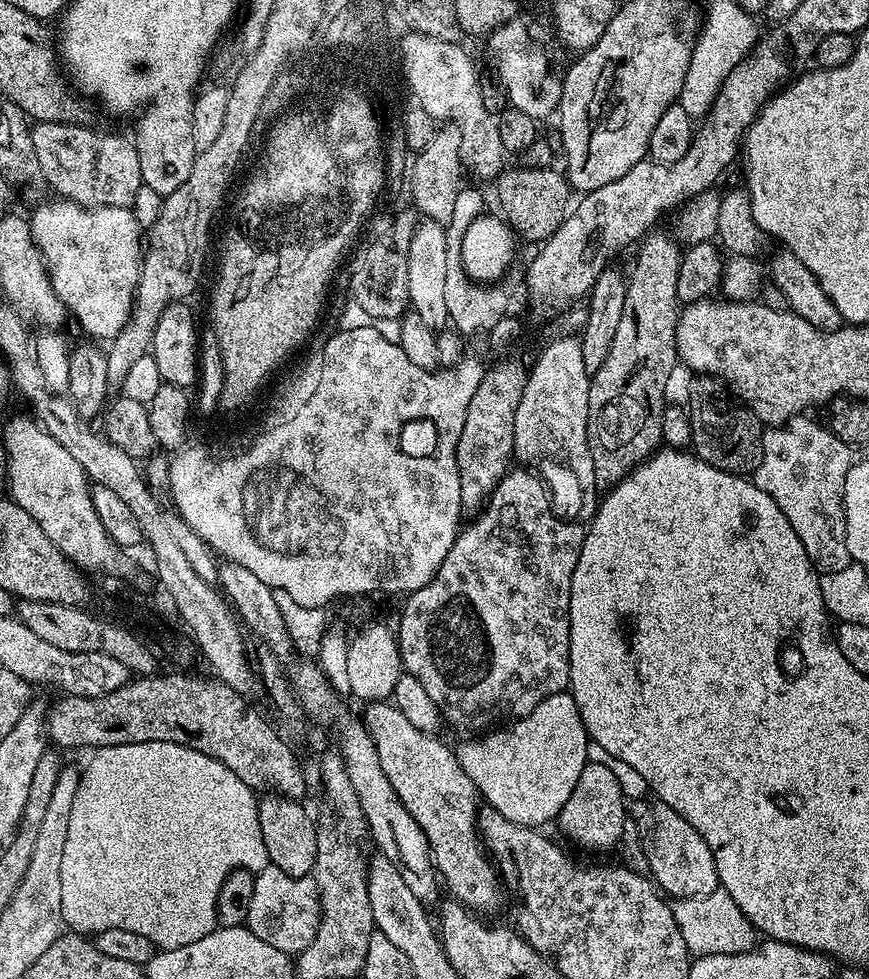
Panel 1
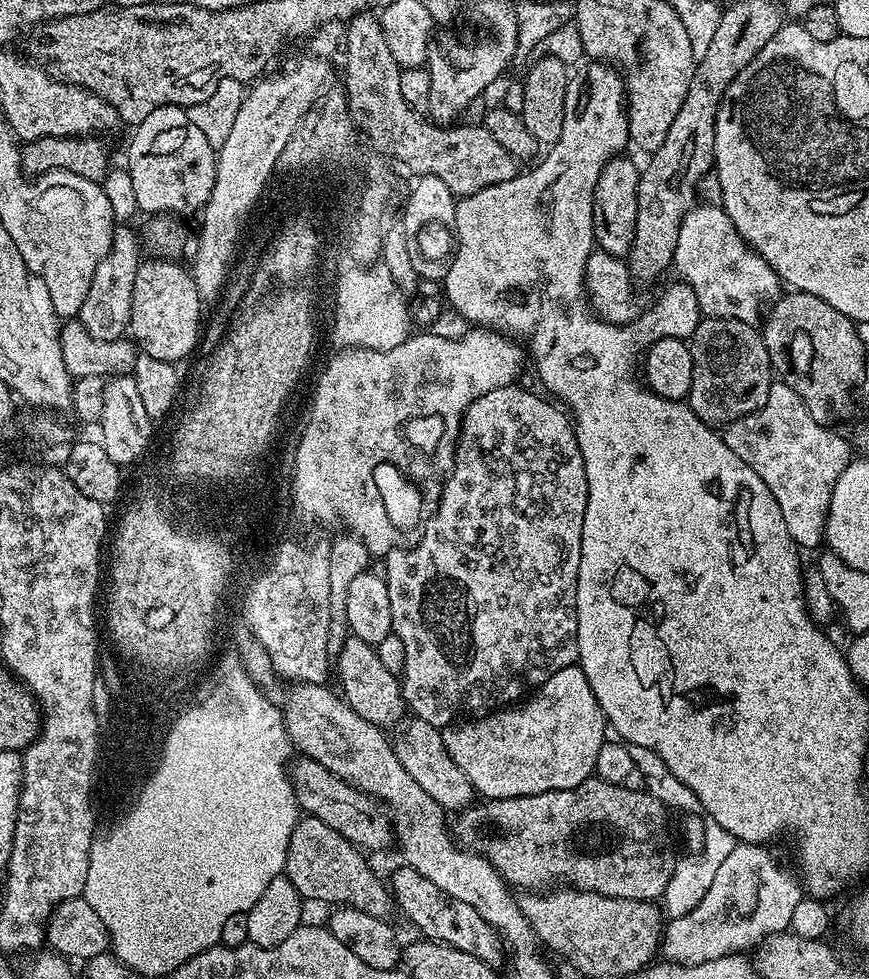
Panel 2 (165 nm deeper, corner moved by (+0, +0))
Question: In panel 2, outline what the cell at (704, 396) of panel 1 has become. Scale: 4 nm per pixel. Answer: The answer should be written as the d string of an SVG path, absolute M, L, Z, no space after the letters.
M732 317L704 318L687 345L692 359L692 381L686 403L698 418L702 418L702 422L732 426L766 406L774 373L764 333L756 324L747 324Z

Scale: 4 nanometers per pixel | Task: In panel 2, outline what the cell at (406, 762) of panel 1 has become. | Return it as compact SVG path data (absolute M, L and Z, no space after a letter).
M349 635L340 651L335 653L334 676L340 679L339 691L354 710L354 714L358 714L358 718L366 718L366 722L385 730L391 729L391 724L399 725L405 719L404 691L400 688L397 673L391 672L382 664L373 645Z

